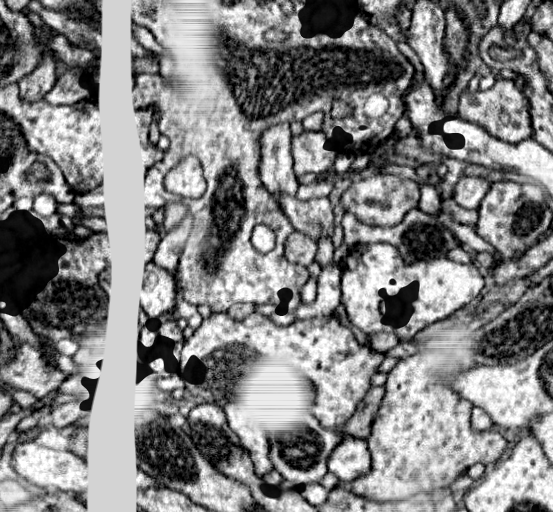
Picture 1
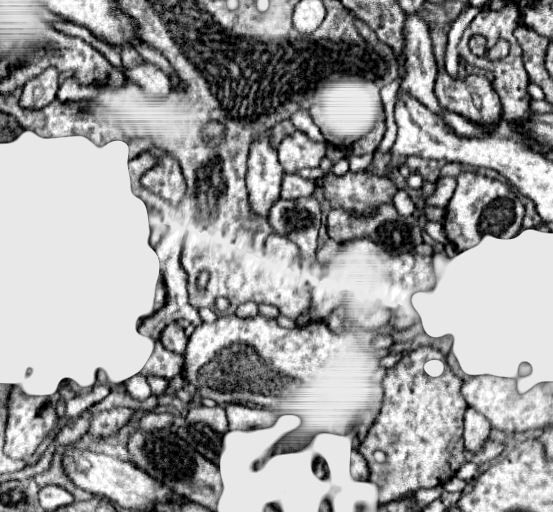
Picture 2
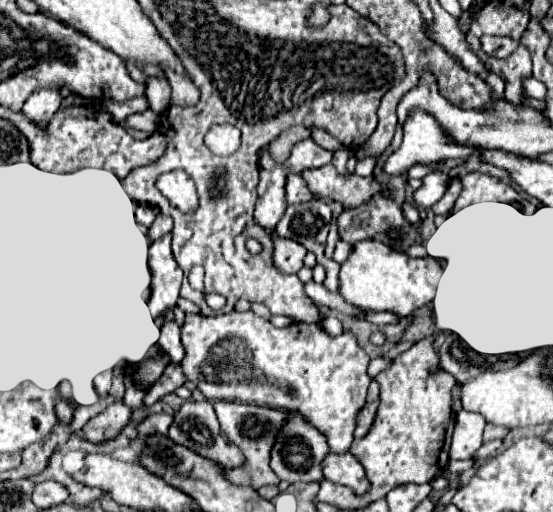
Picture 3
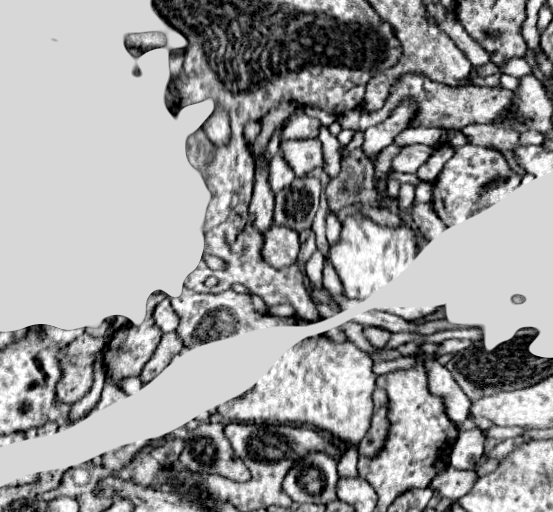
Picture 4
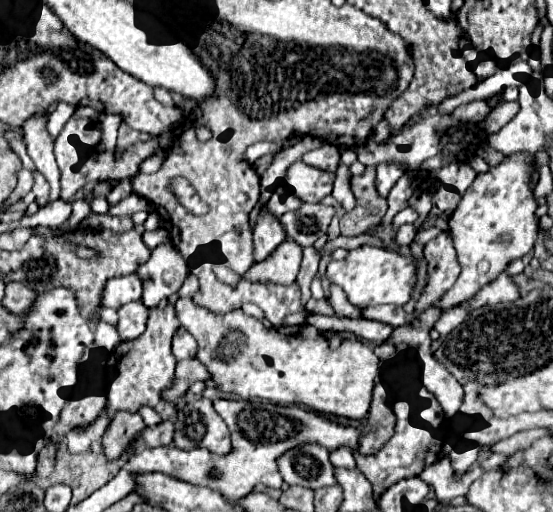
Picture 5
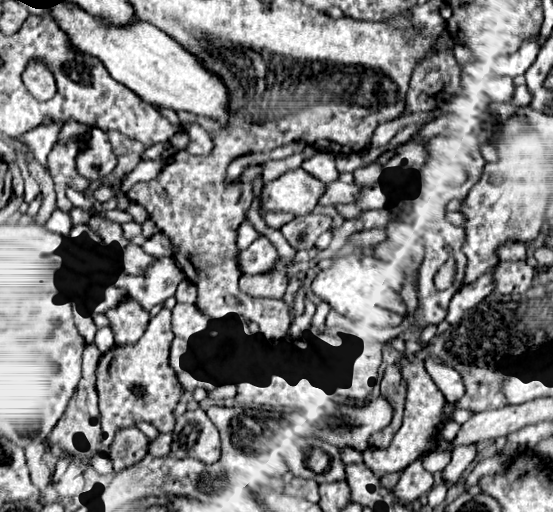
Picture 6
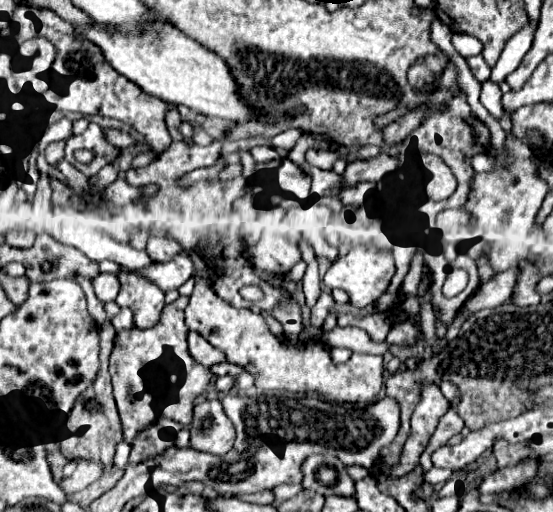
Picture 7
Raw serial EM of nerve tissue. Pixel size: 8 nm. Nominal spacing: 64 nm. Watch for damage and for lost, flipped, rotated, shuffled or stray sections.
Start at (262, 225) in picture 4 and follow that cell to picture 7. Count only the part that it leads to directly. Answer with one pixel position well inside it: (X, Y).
(276, 257)

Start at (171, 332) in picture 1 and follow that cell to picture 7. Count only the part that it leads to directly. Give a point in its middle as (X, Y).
(198, 348)

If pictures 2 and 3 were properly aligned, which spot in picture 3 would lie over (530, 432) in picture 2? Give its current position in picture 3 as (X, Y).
(522, 429)

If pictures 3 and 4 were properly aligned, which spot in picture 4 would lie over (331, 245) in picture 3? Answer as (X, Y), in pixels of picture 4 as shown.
(321, 224)

